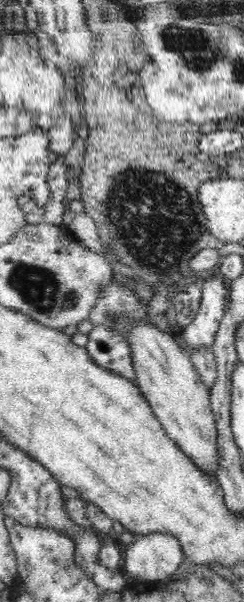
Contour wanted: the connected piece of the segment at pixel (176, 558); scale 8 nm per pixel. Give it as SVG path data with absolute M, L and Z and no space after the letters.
M150 533L135 535L135 541L127 546L123 570L125 575L135 582L158 582L175 573L185 557L180 543L172 535L166 533Z

